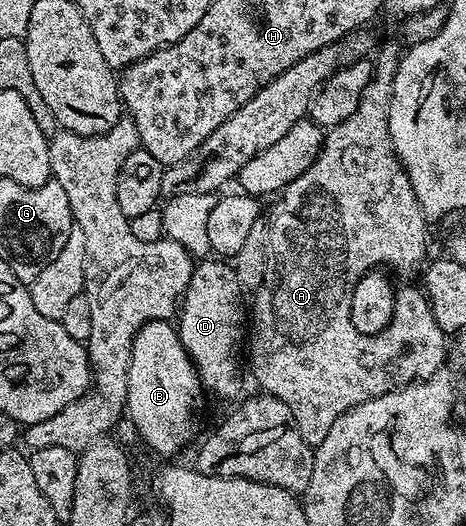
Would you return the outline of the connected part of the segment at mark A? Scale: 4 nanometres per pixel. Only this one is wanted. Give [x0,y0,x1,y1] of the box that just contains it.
[249,46,449,448]

